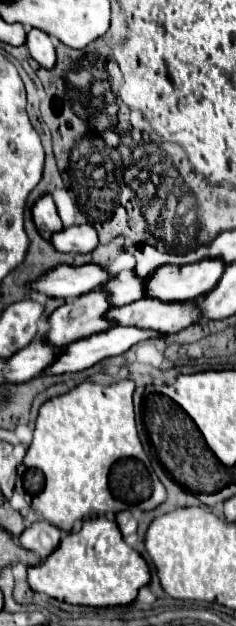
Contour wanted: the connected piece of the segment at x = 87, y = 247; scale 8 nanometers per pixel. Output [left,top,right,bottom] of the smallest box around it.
[51,224,99,252]

